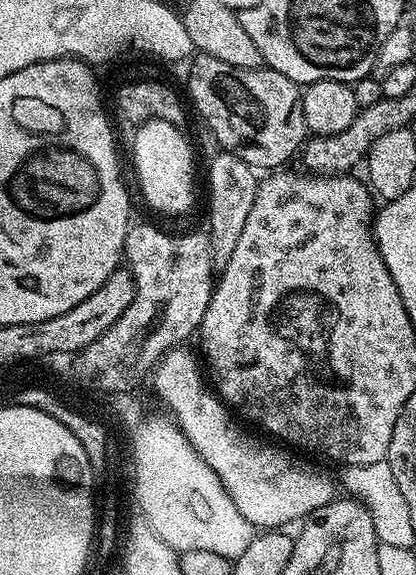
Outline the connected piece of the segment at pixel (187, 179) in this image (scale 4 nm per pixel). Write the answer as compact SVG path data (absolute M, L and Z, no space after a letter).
M150 120L139 123L135 127L136 135L132 138L132 166L136 169L140 194L148 201L149 208L160 214L184 214L196 202L196 166L192 163L192 146L180 129L174 122Z

